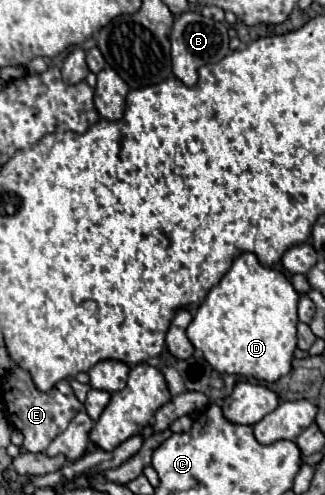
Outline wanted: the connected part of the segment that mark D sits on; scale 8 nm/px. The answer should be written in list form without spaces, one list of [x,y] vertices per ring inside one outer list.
[[[243,252],[223,280],[209,290],[187,336],[217,372],[275,382],[291,370],[297,348],[297,302],[299,292],[283,272],[263,266],[255,254]]]

